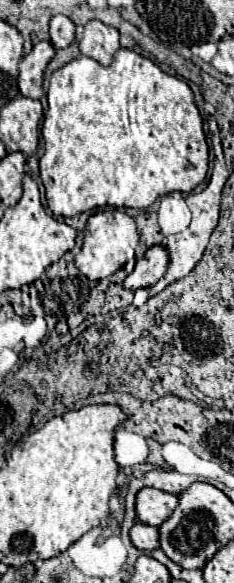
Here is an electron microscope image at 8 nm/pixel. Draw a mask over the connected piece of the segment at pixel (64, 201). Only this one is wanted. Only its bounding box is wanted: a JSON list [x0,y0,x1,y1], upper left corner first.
[40,48,208,218]

